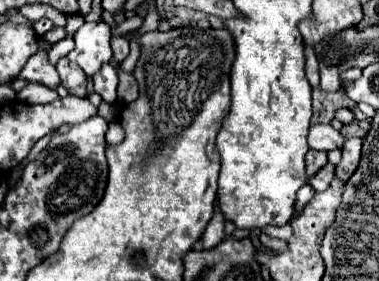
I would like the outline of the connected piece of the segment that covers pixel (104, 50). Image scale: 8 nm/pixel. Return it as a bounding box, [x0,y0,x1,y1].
[67,20,111,76]

